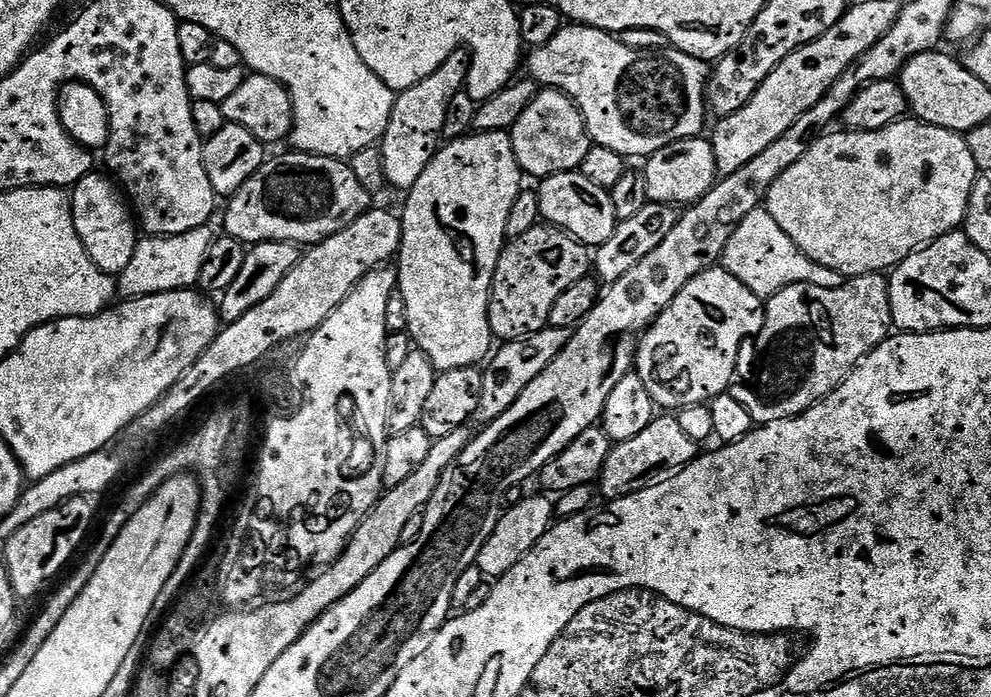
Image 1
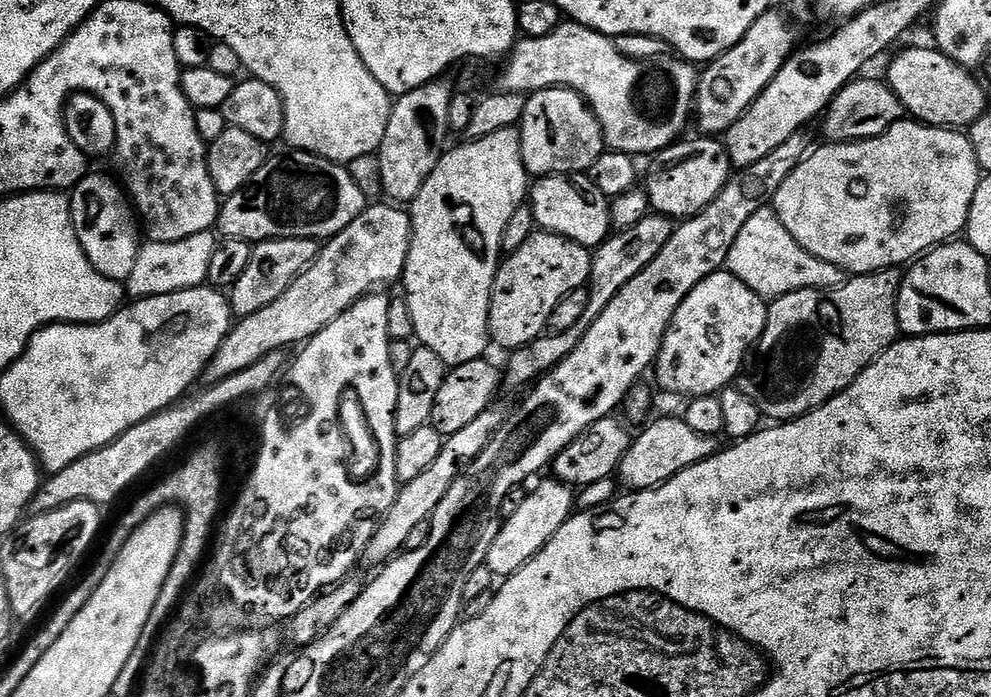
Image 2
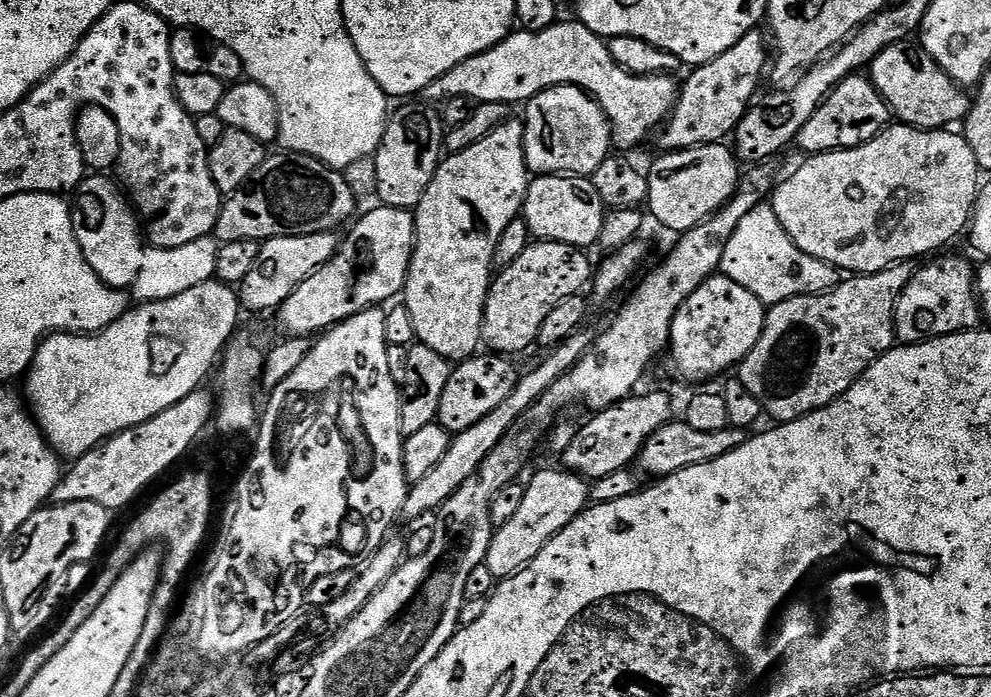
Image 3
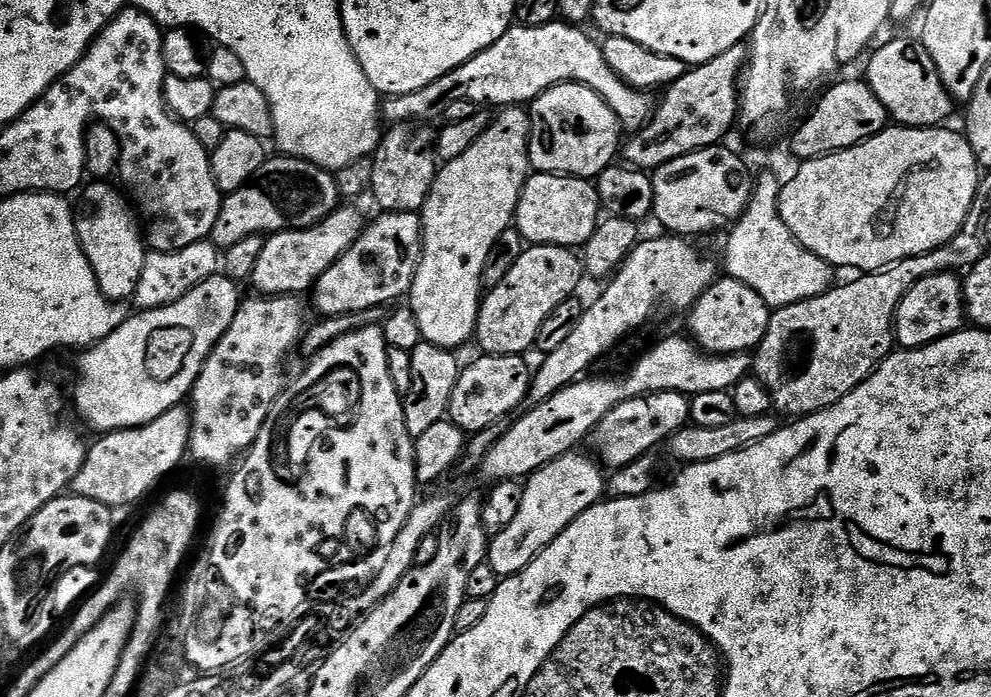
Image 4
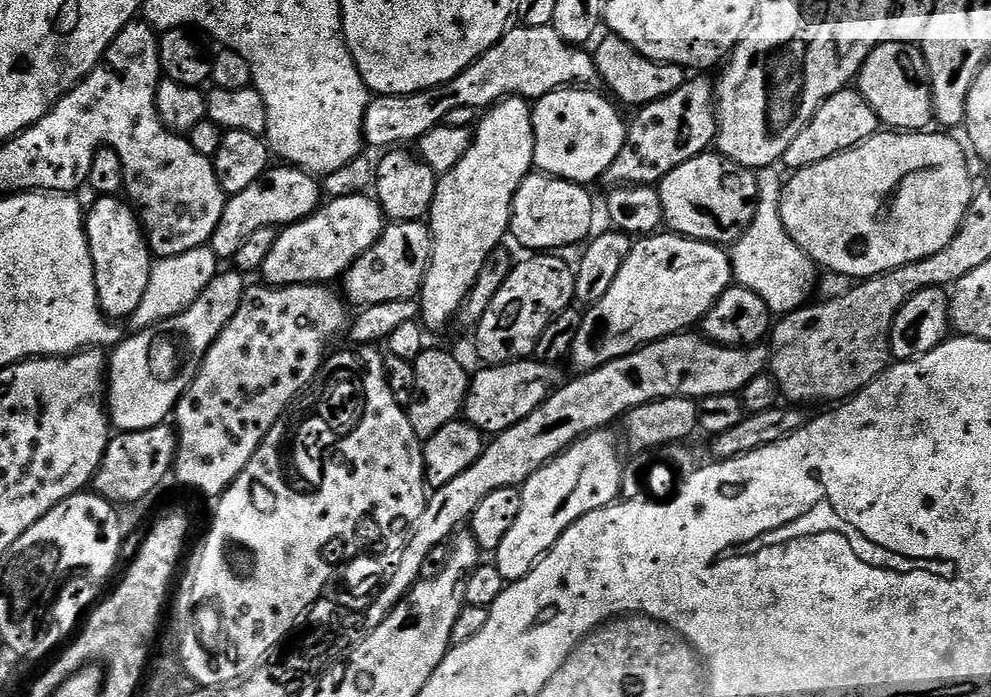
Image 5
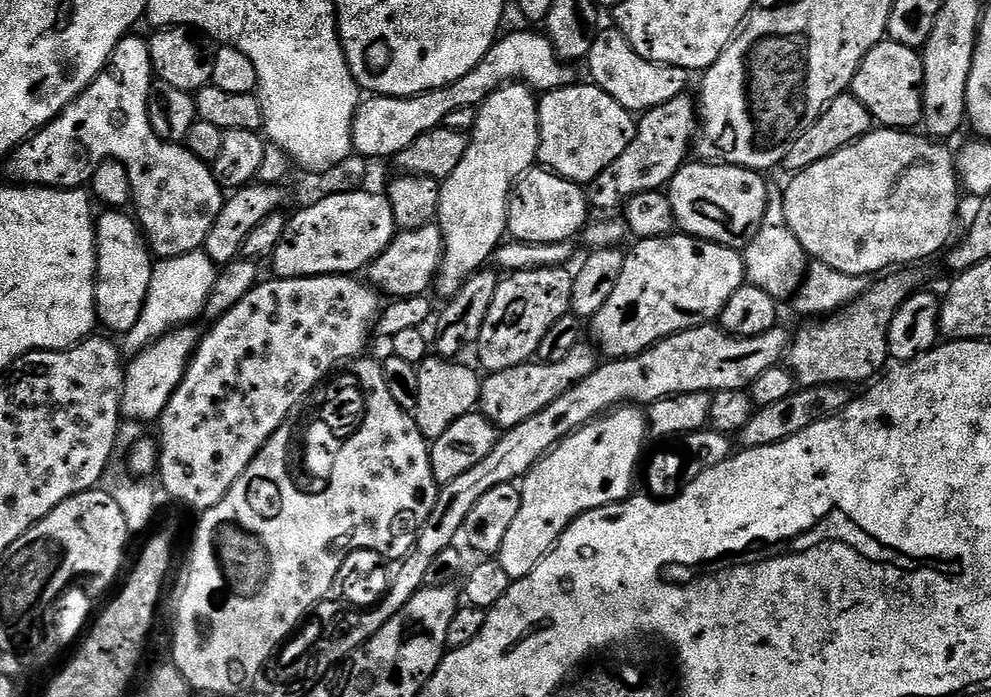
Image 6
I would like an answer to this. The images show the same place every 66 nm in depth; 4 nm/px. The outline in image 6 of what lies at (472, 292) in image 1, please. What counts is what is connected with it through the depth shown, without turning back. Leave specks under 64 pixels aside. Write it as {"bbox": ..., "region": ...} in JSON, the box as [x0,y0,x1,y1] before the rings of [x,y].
{"bbox":[434,82,540,298],"region":[[[513,82],[489,94],[476,113],[476,125],[471,130],[468,149],[466,154],[462,154],[462,162],[458,162],[454,174],[450,174],[450,178],[440,184],[440,205],[436,215],[444,239],[444,257],[440,263],[440,271],[436,274],[434,288],[444,298],[455,296],[456,291],[474,273],[493,259],[508,231],[508,196],[520,177],[533,171],[539,154],[540,106],[537,93],[526,84]]]}

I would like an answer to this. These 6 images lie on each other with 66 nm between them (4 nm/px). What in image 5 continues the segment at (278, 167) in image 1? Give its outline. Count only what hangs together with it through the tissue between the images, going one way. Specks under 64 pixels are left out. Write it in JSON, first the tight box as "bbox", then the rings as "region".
{"bbox":[210,166,322,261],"region":[[[291,166],[269,167],[258,178],[258,182],[246,186],[238,194],[228,196],[224,201],[222,218],[218,218],[218,226],[214,226],[214,234],[210,247],[217,261],[231,261],[238,254],[238,246],[254,234],[254,230],[287,226],[305,220],[311,212],[315,212],[322,203],[322,184],[317,177],[304,172],[301,168]]]}

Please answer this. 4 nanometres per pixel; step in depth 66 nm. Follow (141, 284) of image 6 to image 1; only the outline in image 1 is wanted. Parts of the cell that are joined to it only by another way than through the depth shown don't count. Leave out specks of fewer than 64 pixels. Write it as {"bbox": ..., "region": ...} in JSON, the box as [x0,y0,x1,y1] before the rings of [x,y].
{"bbox":[71,175,138,278],"region":[[[96,175],[82,177],[71,189],[74,230],[78,230],[78,238],[82,238],[82,246],[94,262],[94,266],[98,266],[100,271],[108,276],[116,278],[126,270],[126,266],[130,266],[130,258],[134,258],[134,250],[138,243],[138,220],[121,189],[107,175]]]}

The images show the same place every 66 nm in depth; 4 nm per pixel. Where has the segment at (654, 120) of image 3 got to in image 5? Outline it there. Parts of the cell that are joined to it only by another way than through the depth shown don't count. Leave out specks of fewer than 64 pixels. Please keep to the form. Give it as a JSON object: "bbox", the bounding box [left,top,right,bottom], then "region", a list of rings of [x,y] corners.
{"bbox":[364,26,597,150],"region":[[[551,26],[509,27],[502,39],[450,82],[409,96],[381,96],[369,99],[364,115],[364,143],[369,149],[392,150],[419,141],[421,136],[444,123],[450,110],[470,106],[487,110],[510,96],[535,102],[556,91],[558,86],[592,86],[597,83],[596,62],[591,51],[567,44]]]}

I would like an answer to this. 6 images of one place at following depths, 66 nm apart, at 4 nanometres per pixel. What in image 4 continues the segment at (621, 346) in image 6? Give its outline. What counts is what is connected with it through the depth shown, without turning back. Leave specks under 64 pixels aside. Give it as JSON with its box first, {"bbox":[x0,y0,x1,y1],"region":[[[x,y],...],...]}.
{"bbox":[527,234,718,405],"region":[[[660,234],[657,240],[641,239],[636,249],[625,258],[623,264],[614,275],[603,285],[604,293],[591,305],[585,307],[582,318],[578,318],[578,326],[568,336],[564,345],[558,346],[558,350],[547,353],[543,357],[544,365],[535,369],[532,378],[532,388],[528,392],[527,403],[529,405],[546,402],[558,390],[562,390],[568,384],[581,379],[589,371],[591,364],[596,364],[607,352],[612,352],[631,332],[636,332],[656,312],[656,307],[665,300],[674,311],[683,313],[690,310],[698,302],[702,293],[708,291],[708,287],[717,279],[718,264],[707,260],[700,252],[691,248],[689,241],[684,238],[677,238],[672,234]]]}

